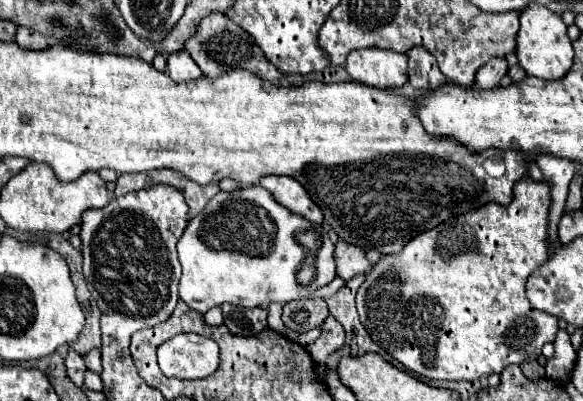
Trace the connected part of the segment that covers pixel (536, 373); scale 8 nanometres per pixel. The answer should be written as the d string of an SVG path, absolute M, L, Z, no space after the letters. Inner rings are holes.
M537 361L525 362L520 365L523 374L531 381L537 381L545 377L545 368Z

